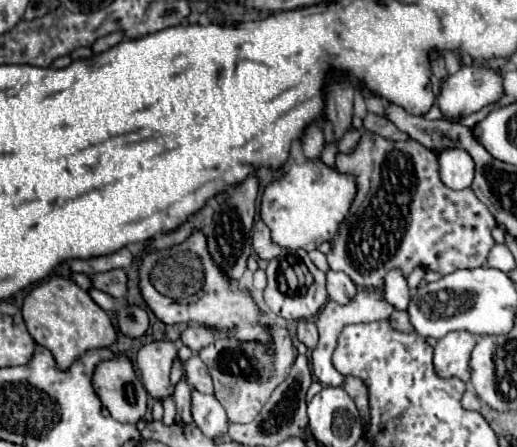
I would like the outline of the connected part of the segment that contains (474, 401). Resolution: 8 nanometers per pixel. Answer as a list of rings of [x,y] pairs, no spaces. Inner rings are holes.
[[[468,385],[466,393],[464,393],[464,397],[462,397],[462,405],[464,405],[466,409],[474,409],[474,411],[478,411],[480,405],[482,405],[480,397],[476,397],[476,393],[472,393],[472,387],[470,387],[470,385]]]

